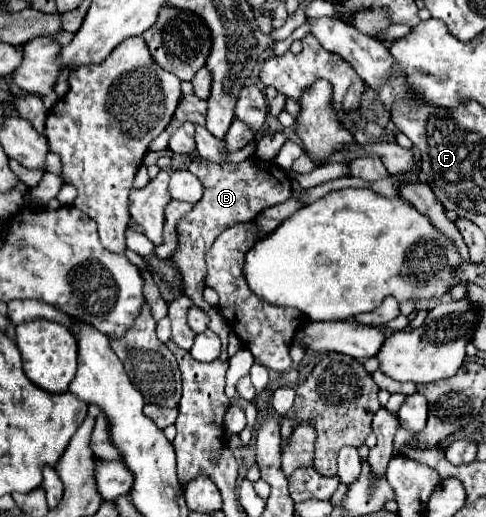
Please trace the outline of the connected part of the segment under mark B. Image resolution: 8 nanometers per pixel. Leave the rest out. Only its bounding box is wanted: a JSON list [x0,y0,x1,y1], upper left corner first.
[171,158,293,360]

